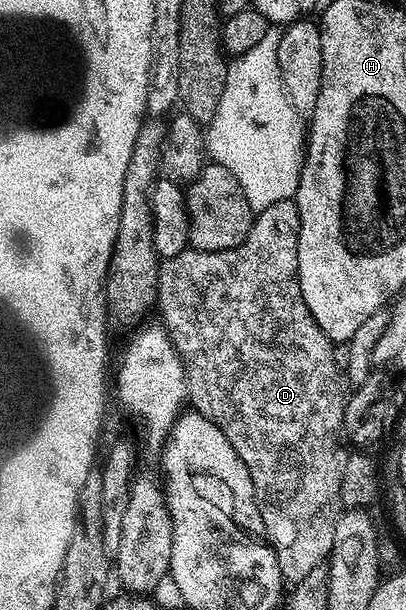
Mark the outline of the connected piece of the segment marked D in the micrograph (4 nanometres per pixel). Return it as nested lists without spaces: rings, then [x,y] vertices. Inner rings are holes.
[[[289,198],[289,199],[288,199],[288,200],[280,200],[280,201],[279,201],[279,202],[277,202],[277,203],[276,203],[276,204],[272,204],[272,205],[271,205],[271,206],[270,206],[270,207],[268,207],[268,208],[264,208],[264,209],[263,209],[263,210],[259,210],[259,211],[257,211],[257,214],[256,214],[256,217],[255,217],[255,219],[254,219],[254,223],[253,223],[253,224],[252,224],[252,228],[251,228],[251,229],[250,229],[250,231],[249,231],[249,232],[248,232],[248,236],[247,236],[247,237],[246,237],[246,239],[244,239],[244,241],[242,241],[242,243],[241,243],[241,244],[240,244],[240,245],[239,245],[239,246],[237,246],[237,248],[228,248],[228,249],[227,249],[227,250],[217,250],[217,251],[216,251],[216,252],[208,252],[208,251],[207,251],[207,250],[196,250],[196,249],[193,249],[193,248],[187,248],[187,249],[186,249],[186,250],[185,250],[185,251],[184,251],[184,252],[180,252],[180,253],[179,253],[179,254],[177,254],[177,255],[176,255],[176,256],[172,256],[172,257],[171,257],[171,258],[163,258],[163,259],[161,259],[161,262],[160,262],[160,265],[159,265],[159,268],[158,268],[158,301],[157,301],[157,303],[156,303],[156,314],[159,314],[159,316],[160,316],[160,317],[162,317],[162,318],[159,318],[159,319],[160,319],[160,324],[161,324],[161,325],[162,325],[162,326],[163,326],[163,327],[165,327],[165,329],[166,329],[166,331],[167,331],[167,332],[168,332],[168,336],[169,336],[169,337],[170,337],[170,339],[171,339],[171,340],[172,340],[172,344],[173,344],[173,345],[174,345],[174,347],[175,347],[175,348],[176,348],[176,352],[177,352],[177,353],[178,353],[178,355],[179,355],[179,356],[180,356],[180,360],[181,360],[181,361],[182,361],[182,367],[183,367],[183,368],[184,368],[184,372],[185,372],[185,373],[186,373],[186,392],[187,392],[187,395],[188,395],[188,402],[189,402],[189,405],[190,405],[190,406],[191,406],[191,407],[193,407],[193,409],[195,409],[195,410],[197,410],[197,411],[198,411],[198,413],[199,413],[199,414],[203,414],[203,416],[204,416],[204,417],[206,417],[206,418],[207,418],[207,419],[208,419],[208,420],[212,420],[212,424],[216,424],[216,428],[220,428],[220,432],[224,432],[224,436],[228,436],[228,444],[232,444],[232,448],[236,448],[236,456],[240,456],[240,460],[244,460],[244,468],[248,468],[248,476],[252,476],[252,488],[253,488],[253,489],[254,489],[254,499],[256,499],[256,500],[257,500],[257,501],[258,501],[258,507],[259,507],[259,508],[260,508],[260,520],[264,520],[264,528],[265,528],[265,529],[266,529],[266,536],[265,536],[265,541],[267,541],[267,542],[269,542],[269,544],[270,544],[270,547],[271,547],[271,548],[272,548],[272,549],[273,549],[273,550],[274,550],[274,551],[275,551],[275,552],[276,552],[276,560],[277,560],[277,561],[278,561],[278,563],[279,563],[279,564],[280,564],[280,572],[281,572],[281,573],[282,573],[282,577],[283,577],[283,579],[285,579],[285,581],[286,581],[286,582],[287,582],[287,583],[290,583],[290,584],[293,584],[293,583],[295,583],[295,582],[299,582],[299,581],[300,581],[300,580],[304,580],[304,576],[308,576],[308,572],[312,572],[312,568],[316,568],[316,567],[317,567],[317,566],[321,566],[321,565],[323,565],[323,563],[325,563],[325,562],[326,562],[326,561],[327,561],[327,559],[328,559],[328,558],[329,558],[329,556],[330,556],[330,550],[331,550],[331,549],[332,549],[332,548],[333,548],[333,536],[334,536],[334,535],[335,535],[335,533],[336,533],[336,522],[337,522],[337,518],[338,518],[338,516],[339,516],[339,514],[341,514],[341,512],[343,512],[343,510],[344,510],[344,507],[343,507],[343,504],[342,504],[342,497],[341,497],[341,496],[340,496],[340,480],[341,480],[341,479],[342,479],[342,463],[343,463],[343,461],[344,461],[344,458],[343,458],[343,455],[341,455],[341,456],[340,456],[340,455],[338,455],[338,438],[339,438],[339,442],[340,442],[340,435],[341,435],[341,434],[342,434],[342,433],[343,433],[343,429],[342,429],[342,421],[343,421],[343,420],[344,420],[344,412],[345,412],[345,411],[346,411],[346,399],[347,399],[347,397],[348,397],[348,394],[347,394],[347,391],[345,391],[345,392],[344,392],[344,391],[342,391],[342,386],[343,386],[343,387],[344,387],[344,374],[343,374],[343,371],[342,371],[342,370],[341,370],[341,369],[338,369],[338,367],[337,367],[337,366],[336,366],[336,363],[335,363],[335,361],[334,361],[334,359],[333,359],[333,358],[332,358],[332,350],[333,350],[333,348],[334,348],[334,345],[335,345],[335,343],[333,343],[333,342],[331,342],[331,340],[330,340],[330,338],[329,338],[329,337],[328,337],[328,336],[326,336],[326,335],[325,335],[325,334],[324,334],[324,332],[323,332],[323,331],[322,331],[322,329],[321,329],[321,328],[320,328],[320,324],[316,324],[316,320],[315,320],[315,319],[314,319],[314,317],[313,317],[313,316],[312,316],[312,312],[308,312],[308,304],[304,304],[304,296],[303,296],[303,295],[302,295],[302,293],[301,293],[301,292],[300,292],[300,280],[299,280],[299,279],[298,279],[298,241],[299,241],[299,240],[300,240],[300,212],[299,212],[299,211],[298,211],[298,205],[297,205],[297,204],[296,204],[296,203],[294,203],[294,199],[293,199],[293,198]]]

